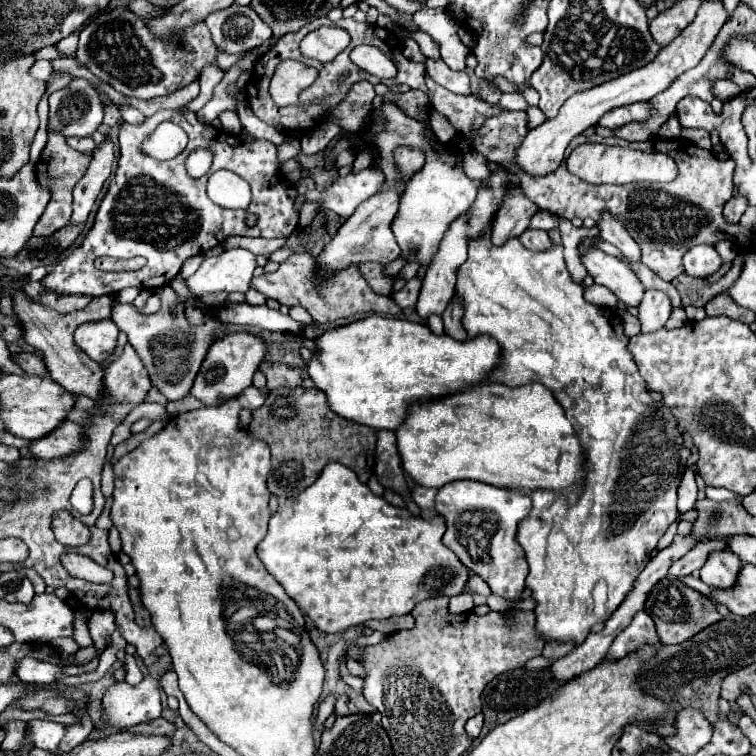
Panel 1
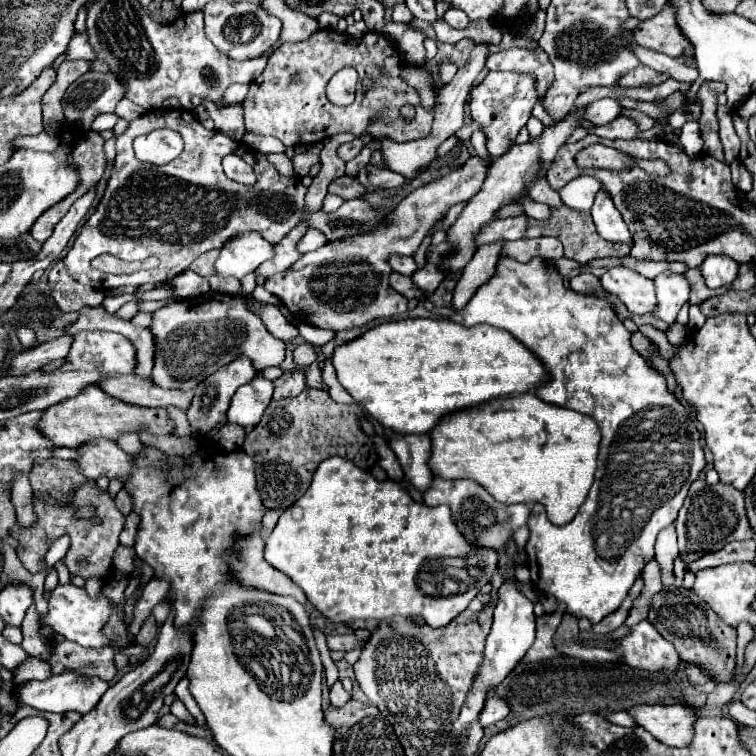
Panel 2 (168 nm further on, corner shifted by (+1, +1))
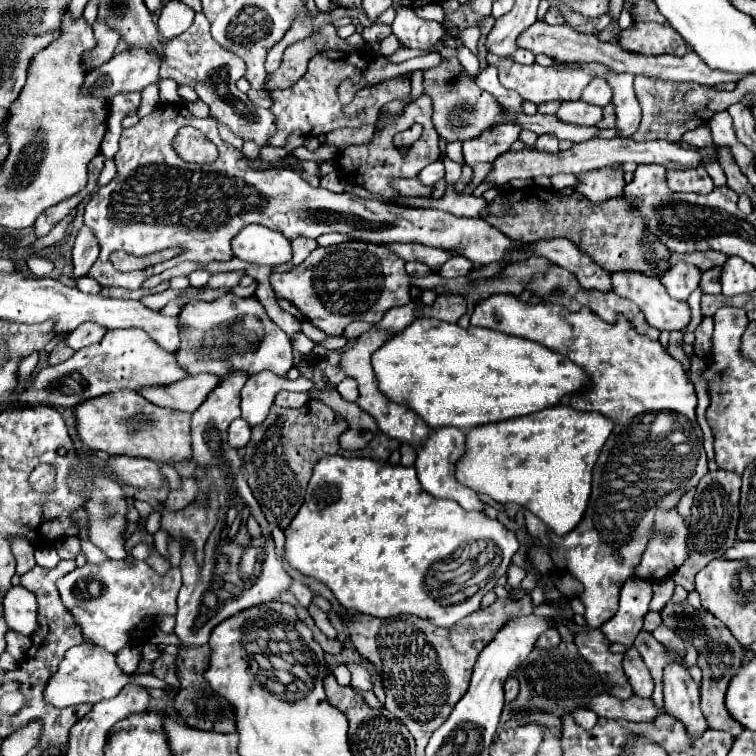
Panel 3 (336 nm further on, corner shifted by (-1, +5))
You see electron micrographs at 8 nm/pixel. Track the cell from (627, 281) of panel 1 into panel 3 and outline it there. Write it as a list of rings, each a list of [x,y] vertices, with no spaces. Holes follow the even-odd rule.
[[[620,271],[612,273],[612,291],[634,301],[640,311],[644,313],[648,325],[660,329],[660,331],[672,331],[672,329],[684,329],[690,323],[690,307],[686,301],[676,301],[668,295],[666,287],[660,283],[658,277],[648,277],[638,271]]]

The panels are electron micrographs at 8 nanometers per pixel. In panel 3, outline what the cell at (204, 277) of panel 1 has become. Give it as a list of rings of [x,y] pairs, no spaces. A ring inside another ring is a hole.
[[[246,225],[232,239],[232,255],[256,265],[280,265],[292,259],[290,239],[264,225]]]

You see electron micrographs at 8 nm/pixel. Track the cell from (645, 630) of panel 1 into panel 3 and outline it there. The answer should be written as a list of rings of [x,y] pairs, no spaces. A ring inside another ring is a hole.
[[[672,661],[664,667],[662,693],[664,709],[672,717],[682,721],[692,735],[698,737],[708,727],[700,711],[700,689],[696,687],[682,663]]]

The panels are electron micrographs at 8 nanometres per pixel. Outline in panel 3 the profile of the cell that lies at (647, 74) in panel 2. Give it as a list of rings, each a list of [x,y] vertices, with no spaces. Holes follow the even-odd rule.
[[[536,21],[524,33],[518,37],[518,47],[532,51],[534,55],[544,53],[548,57],[554,57],[558,61],[572,61],[572,63],[600,63],[612,69],[614,73],[632,73],[632,75],[644,75],[648,79],[664,79],[664,81],[696,81],[700,85],[716,85],[726,81],[736,81],[736,77],[728,77],[728,73],[712,71],[700,61],[700,57],[694,51],[688,51],[684,57],[676,55],[642,55],[642,53],[630,53],[622,49],[618,43],[604,43],[596,35],[584,35],[574,31],[568,25],[548,25],[544,21]]]

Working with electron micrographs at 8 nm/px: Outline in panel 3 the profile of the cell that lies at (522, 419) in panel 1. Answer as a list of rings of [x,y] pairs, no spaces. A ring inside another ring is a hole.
[[[556,405],[544,411],[536,411],[524,417],[472,427],[466,431],[466,451],[456,463],[456,479],[466,487],[488,495],[498,503],[516,503],[530,509],[538,515],[556,535],[568,533],[584,515],[590,483],[592,483],[592,467],[598,459],[598,453],[612,433],[612,419],[592,411],[576,411],[570,405]]]

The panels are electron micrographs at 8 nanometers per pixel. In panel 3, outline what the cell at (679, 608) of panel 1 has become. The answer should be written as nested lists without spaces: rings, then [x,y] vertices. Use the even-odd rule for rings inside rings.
[[[696,609],[694,615],[690,615],[690,613],[686,615],[686,611],[666,615],[662,611],[662,617],[664,617],[662,623],[666,627],[670,627],[680,639],[684,639],[686,643],[690,643],[690,645],[694,645],[698,649],[698,667],[702,669],[702,713],[704,713],[704,717],[708,721],[708,727],[724,729],[724,731],[732,733],[734,737],[738,737],[744,727],[728,713],[728,709],[724,705],[724,697],[726,697],[726,689],[728,689],[728,679],[732,679],[740,669],[744,647],[730,633],[730,629],[724,623],[720,623],[706,609]]]

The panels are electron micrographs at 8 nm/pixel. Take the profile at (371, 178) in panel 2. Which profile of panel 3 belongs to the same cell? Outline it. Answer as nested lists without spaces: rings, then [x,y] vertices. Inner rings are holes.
[[[434,161],[432,165],[426,165],[420,173],[418,173],[418,181],[422,185],[434,185],[438,179],[444,177],[444,165],[442,161]]]

